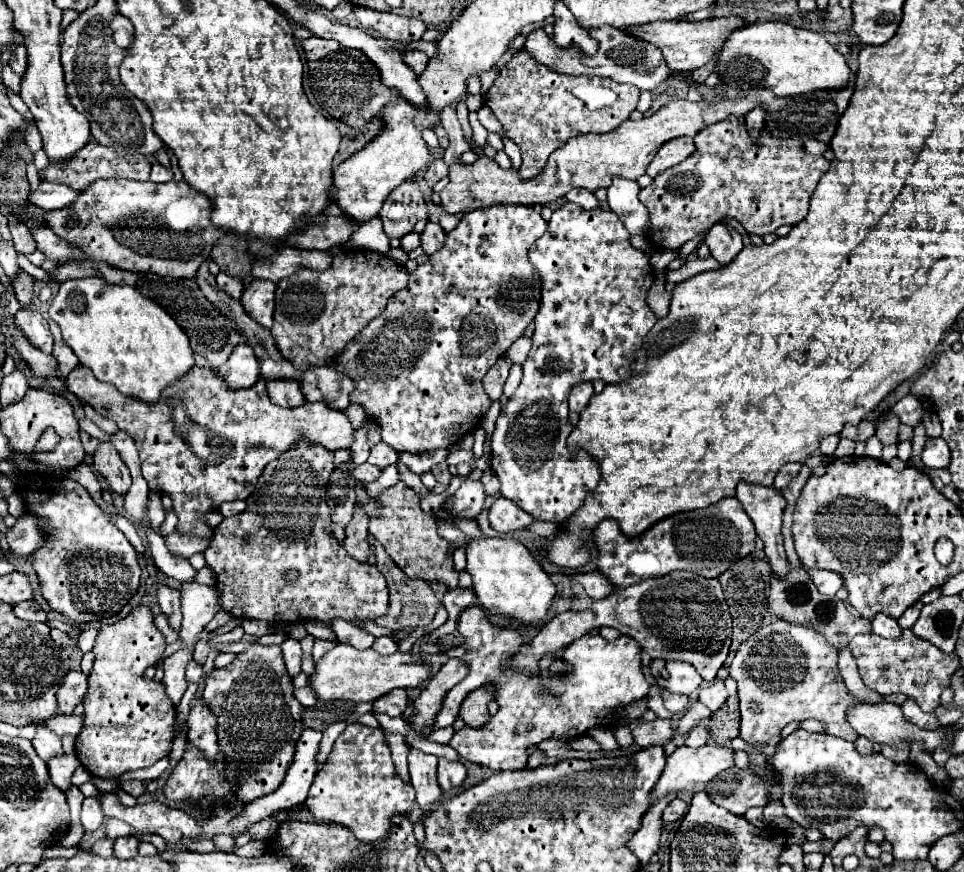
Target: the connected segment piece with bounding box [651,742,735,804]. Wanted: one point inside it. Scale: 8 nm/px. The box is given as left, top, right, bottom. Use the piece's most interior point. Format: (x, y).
(686, 765)

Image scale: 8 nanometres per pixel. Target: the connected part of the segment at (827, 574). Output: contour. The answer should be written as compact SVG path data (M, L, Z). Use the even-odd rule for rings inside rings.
M811 568L809 570L809 576L811 576L813 584L817 586L817 590L821 594L835 594L843 586L843 578L837 572L831 572L831 570Z

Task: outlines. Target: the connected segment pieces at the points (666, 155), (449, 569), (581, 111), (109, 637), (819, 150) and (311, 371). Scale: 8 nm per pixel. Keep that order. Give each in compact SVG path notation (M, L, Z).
M681 136L679 140L671 140L671 144L663 144L663 148L655 154L655 160L647 168L647 174L653 178L659 172L663 172L665 168L671 168L671 166L687 160L693 152L695 152L693 138Z
M397 482L379 496L379 502L381 516L371 518L369 532L383 544L391 560L409 578L423 578L427 582L441 582L447 588L457 588L459 574L453 570L453 560L449 558L449 542L439 538L435 518L419 508L419 494L403 482Z
M515 52L511 56L487 92L487 106L501 122L505 138L513 140L521 150L521 180L539 176L549 160L549 154L563 148L569 138L615 130L629 118L637 102L639 88L633 84L619 84L607 78L557 74L541 64L535 64L535 60L531 60L525 52Z
M137 606L125 620L113 626L105 624L97 634L95 664L83 700L85 726L75 740L75 754L89 774L117 780L123 772L152 766L171 750L175 706L167 700L161 682L143 678L143 668L157 664L163 650L163 634L155 628L147 606Z
M810 138L804 142L804 148L807 153L812 155L822 155L826 150L830 149L830 146L829 143L825 144Z
M313 366L301 374L301 392L307 402L325 402L333 410L349 406L353 380L343 376L335 366Z

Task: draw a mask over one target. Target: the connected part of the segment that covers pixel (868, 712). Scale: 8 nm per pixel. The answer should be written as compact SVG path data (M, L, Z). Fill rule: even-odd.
M881 702L881 704L857 704L857 706L853 706L853 708L847 710L847 722L851 722L853 730L855 730L859 736L865 736L867 740L877 742L877 744L897 746L899 740L905 740L907 744L921 742L929 752L933 752L935 748L943 746L943 740L945 740L943 728L939 728L939 730L935 730L935 732L923 732L921 728L915 728L915 724L911 724L911 722L907 722L907 720L903 718L903 712L901 712L899 706L889 704L889 702Z

